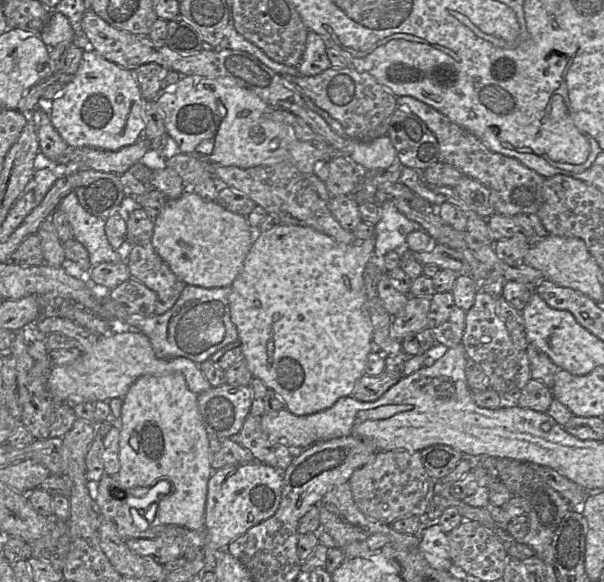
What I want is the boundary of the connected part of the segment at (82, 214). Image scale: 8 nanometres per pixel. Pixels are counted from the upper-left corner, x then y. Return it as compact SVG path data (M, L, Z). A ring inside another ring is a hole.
M74 191L61 200L57 209L67 215L73 238L88 250L92 267L126 261L126 251L115 250L109 243L105 233L106 220L87 212Z

